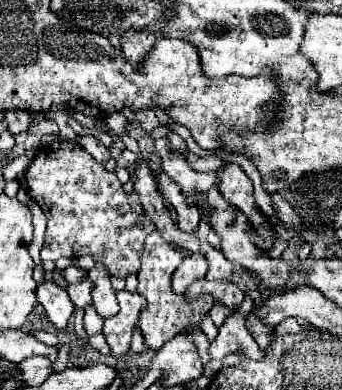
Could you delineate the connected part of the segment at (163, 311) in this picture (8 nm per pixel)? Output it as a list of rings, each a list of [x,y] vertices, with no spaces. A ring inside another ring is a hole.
[[[153,231],[147,239],[145,239],[145,251],[141,257],[141,269],[137,273],[139,277],[139,285],[137,285],[137,293],[141,293],[147,299],[145,309],[141,311],[139,317],[139,329],[143,331],[145,337],[145,345],[151,349],[161,349],[163,341],[173,339],[175,335],[179,335],[181,331],[187,329],[189,323],[197,325],[201,321],[201,317],[213,307],[213,297],[211,295],[197,295],[193,299],[189,299],[187,295],[177,295],[171,287],[171,279],[173,279],[173,271],[177,269],[177,265],[185,259],[185,255],[181,253],[181,249],[173,247],[171,243],[167,243],[159,231]]]

